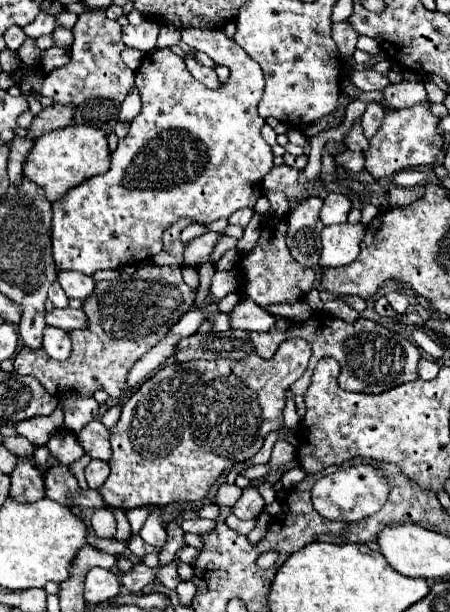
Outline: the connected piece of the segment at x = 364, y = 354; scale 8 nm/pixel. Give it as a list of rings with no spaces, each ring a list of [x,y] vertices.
[[[314,312],[306,322],[302,322],[302,326],[296,324],[294,320],[280,318],[276,328],[272,328],[270,332],[264,332],[264,334],[250,332],[250,340],[260,358],[272,358],[276,354],[278,346],[284,342],[284,338],[290,340],[294,336],[308,340],[308,344],[312,346],[312,358],[310,358],[306,372],[290,388],[294,394],[306,392],[306,388],[310,384],[310,374],[322,356],[332,356],[340,362],[340,366],[342,366],[340,386],[350,392],[380,394],[380,392],[390,390],[392,386],[400,386],[400,384],[418,380],[416,366],[420,360],[420,350],[410,340],[402,338],[400,334],[388,334],[386,328],[382,328],[380,324],[374,324],[368,318],[358,318],[354,324],[348,324],[338,318],[326,316],[326,312]]]

